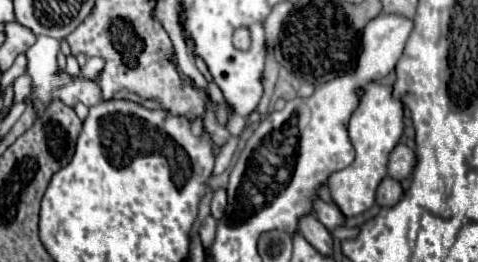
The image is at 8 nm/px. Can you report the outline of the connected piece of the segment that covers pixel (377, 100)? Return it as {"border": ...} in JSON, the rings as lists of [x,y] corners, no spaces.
{"border":[[[379,83],[367,85],[361,105],[355,109],[349,121],[349,137],[357,151],[357,157],[347,169],[343,169],[341,173],[333,173],[333,177],[329,177],[329,189],[333,201],[347,217],[359,215],[375,203],[375,189],[381,183],[381,179],[387,175],[389,155],[399,143],[405,129],[403,109],[405,103],[393,97],[393,85],[379,85]]]}

